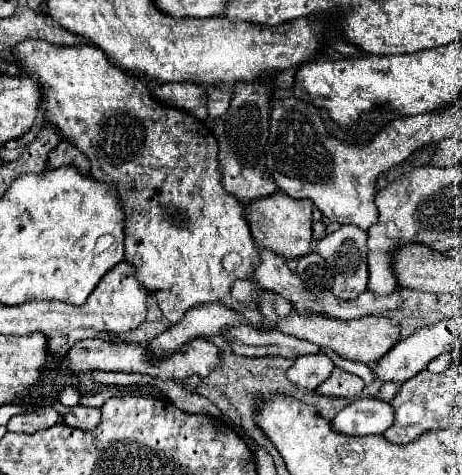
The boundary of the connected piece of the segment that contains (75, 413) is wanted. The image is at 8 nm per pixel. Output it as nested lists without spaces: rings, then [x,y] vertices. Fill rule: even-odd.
[[[75,406],[67,416],[63,416],[65,424],[79,430],[95,430],[101,422],[101,408],[87,408],[87,406]]]

